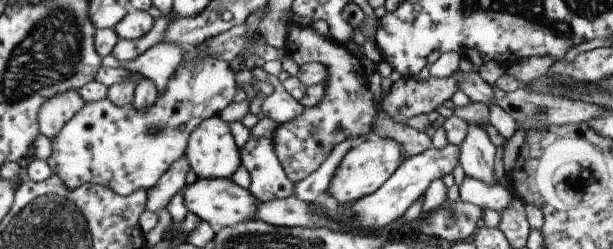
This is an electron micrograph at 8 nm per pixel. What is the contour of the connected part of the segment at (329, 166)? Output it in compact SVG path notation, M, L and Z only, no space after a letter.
M358 137L344 139L344 141L340 141L338 145L335 145L315 172L308 174L308 177L293 185L292 196L297 197L300 201L311 203L320 194L324 193L337 164L341 162L342 157L350 148L360 144L360 140Z

